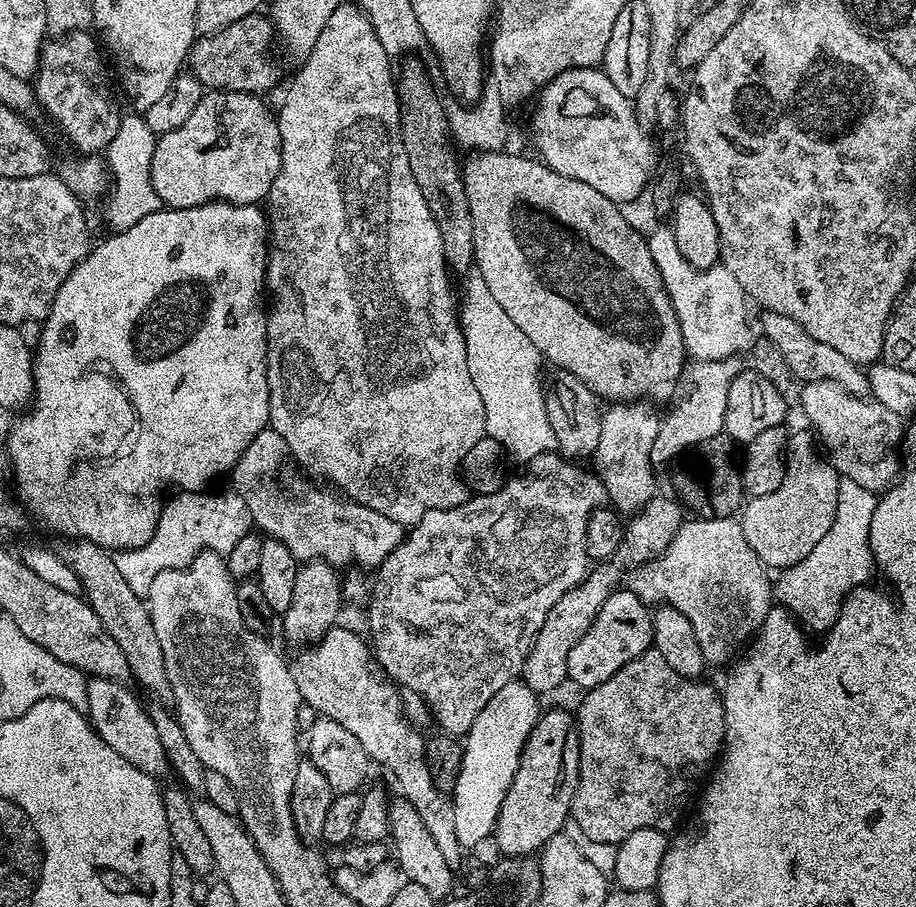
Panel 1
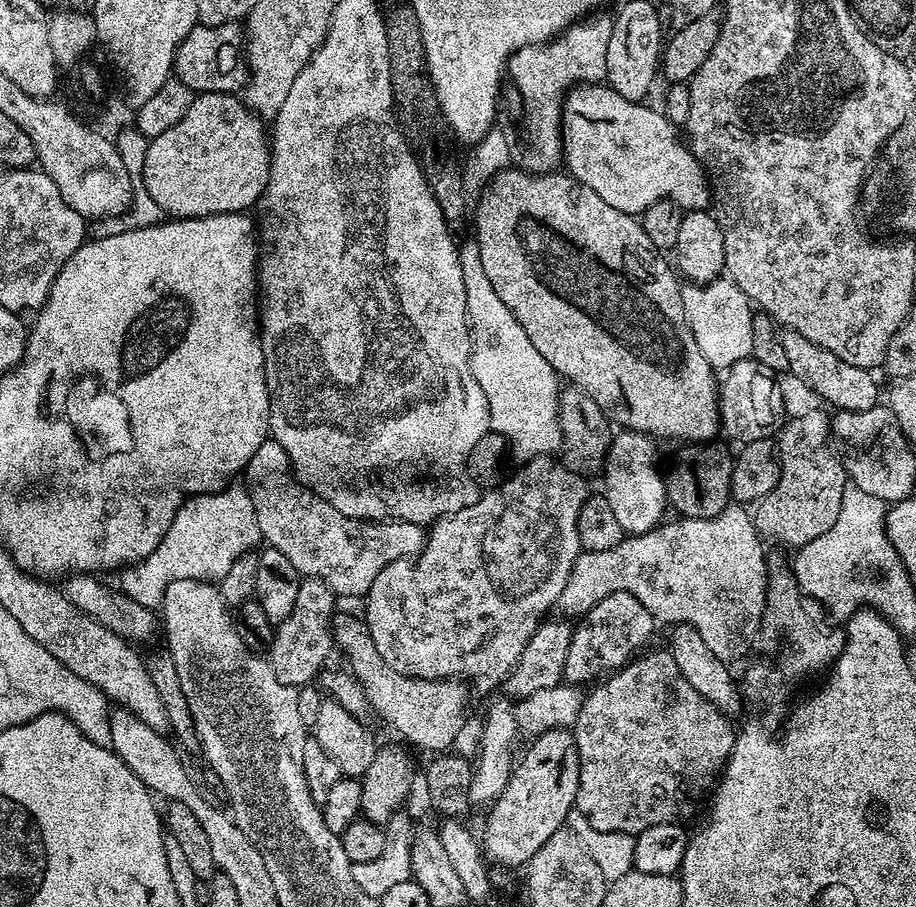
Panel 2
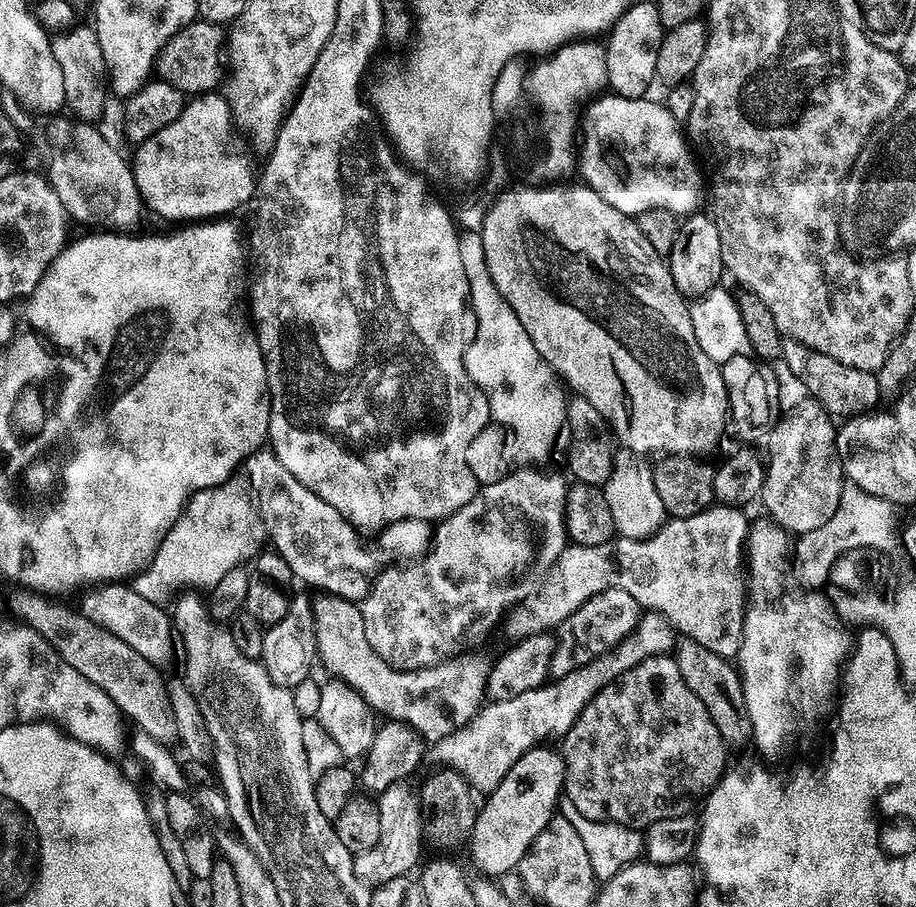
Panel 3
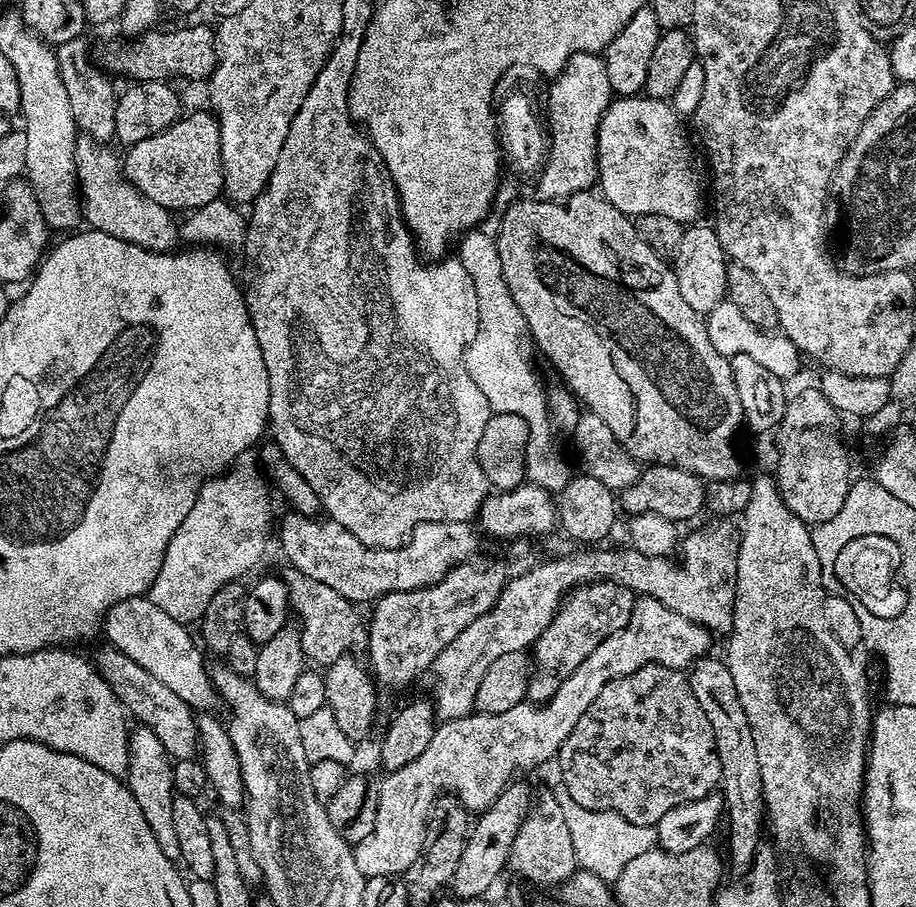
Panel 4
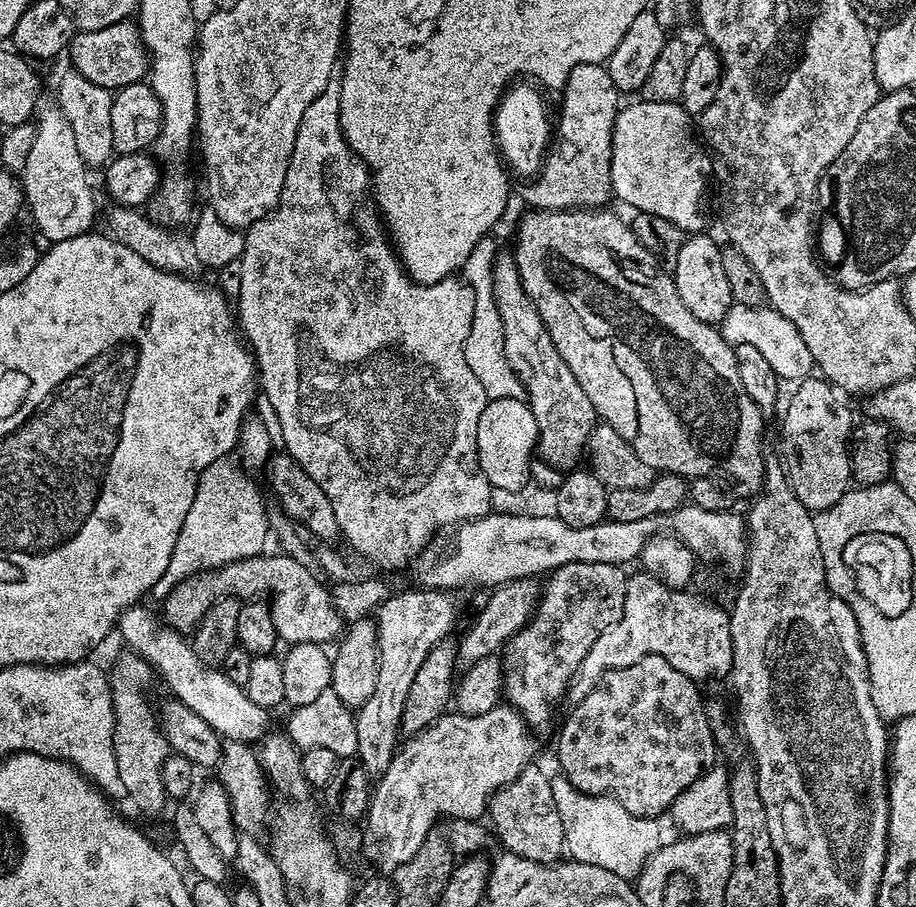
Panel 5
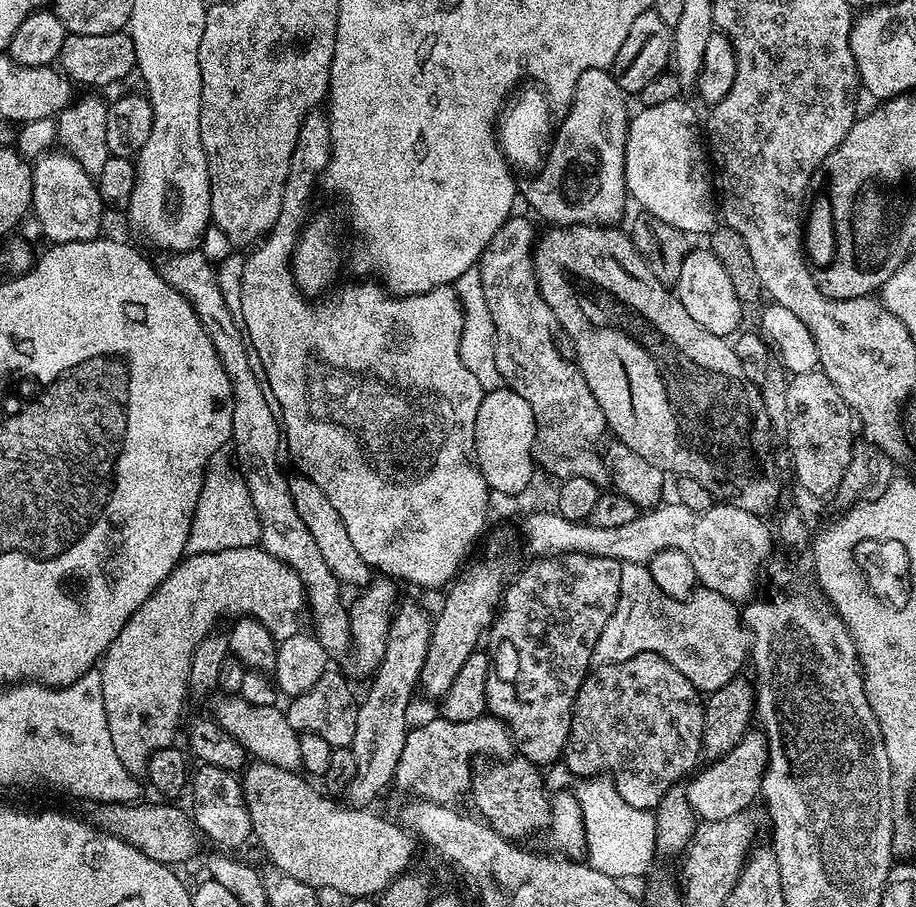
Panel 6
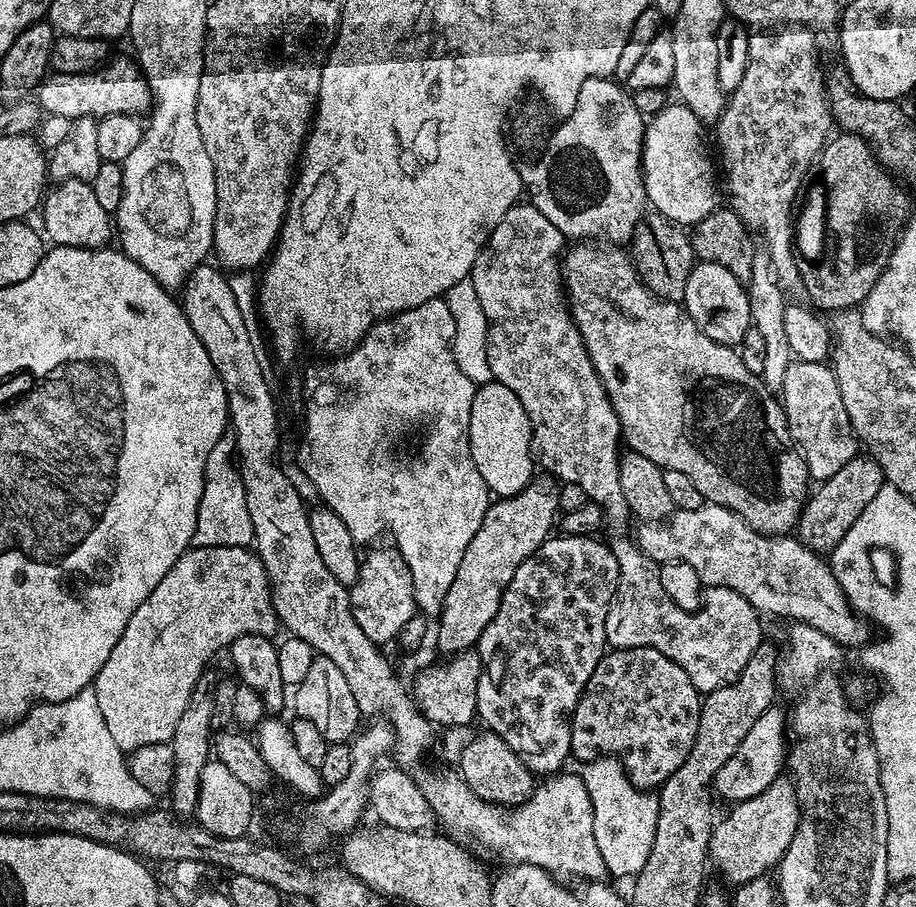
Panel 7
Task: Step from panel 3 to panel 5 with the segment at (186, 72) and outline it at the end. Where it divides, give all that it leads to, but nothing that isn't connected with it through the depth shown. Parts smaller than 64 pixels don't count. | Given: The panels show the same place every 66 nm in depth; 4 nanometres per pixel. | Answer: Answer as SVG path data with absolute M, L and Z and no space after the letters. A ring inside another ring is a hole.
M131 19L118 22L114 26L102 26L102 30L77 31L68 43L66 56L72 59L71 67L75 71L90 78L94 86L109 90L141 83L150 71L148 47L140 36L139 27Z

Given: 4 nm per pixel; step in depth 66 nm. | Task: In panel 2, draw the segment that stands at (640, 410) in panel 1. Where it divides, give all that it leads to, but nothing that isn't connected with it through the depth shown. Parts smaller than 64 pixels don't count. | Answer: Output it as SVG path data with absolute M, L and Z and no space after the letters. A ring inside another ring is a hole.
M620 430L617 433L617 436L611 437L603 466L602 494L606 502L610 502L618 526L622 526L625 534L643 536L665 519L666 497L662 472L661 469L656 469L656 460L652 457L653 441L649 437L642 432L627 430Z

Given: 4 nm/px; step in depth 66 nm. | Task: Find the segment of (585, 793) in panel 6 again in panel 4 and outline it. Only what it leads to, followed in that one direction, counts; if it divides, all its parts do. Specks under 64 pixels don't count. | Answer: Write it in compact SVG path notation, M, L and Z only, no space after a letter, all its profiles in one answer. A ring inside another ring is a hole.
M563 786L557 787L555 793L558 806L562 806L562 818L566 818L566 826L570 826L576 863L581 869L612 882L620 875L626 862L631 862L633 858L638 858L638 854L646 854L657 847L655 827L638 826L614 811L602 812L580 806L578 802L574 802L574 798L570 798Z

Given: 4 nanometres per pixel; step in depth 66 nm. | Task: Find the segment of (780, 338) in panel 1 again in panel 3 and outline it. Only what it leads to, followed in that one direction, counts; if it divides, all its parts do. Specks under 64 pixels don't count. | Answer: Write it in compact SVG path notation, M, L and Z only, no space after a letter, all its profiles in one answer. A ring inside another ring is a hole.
M785 339L782 344L782 361L792 376L804 383L807 395L817 400L820 407L834 418L851 418L873 411L881 401L880 381L877 373L866 370L854 370L854 366L842 366L842 362L830 358L830 354L818 354L802 342Z

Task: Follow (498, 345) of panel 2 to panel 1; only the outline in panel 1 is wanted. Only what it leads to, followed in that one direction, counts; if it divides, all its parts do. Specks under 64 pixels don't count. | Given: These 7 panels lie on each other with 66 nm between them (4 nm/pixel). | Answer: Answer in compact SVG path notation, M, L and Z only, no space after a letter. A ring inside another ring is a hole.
M475 270L463 277L464 296L462 292L462 305L459 307L460 327L464 329L464 341L466 342L466 362L470 366L470 378L474 387L478 389L478 395L482 397L484 407L484 431L491 439L503 446L505 453L521 462L527 462L538 458L538 454L553 451L556 447L554 430L550 426L547 417L547 402L544 398L545 385L540 384L540 364L542 357L539 350L514 326L514 321L502 310L502 305L490 294L486 286L486 278Z

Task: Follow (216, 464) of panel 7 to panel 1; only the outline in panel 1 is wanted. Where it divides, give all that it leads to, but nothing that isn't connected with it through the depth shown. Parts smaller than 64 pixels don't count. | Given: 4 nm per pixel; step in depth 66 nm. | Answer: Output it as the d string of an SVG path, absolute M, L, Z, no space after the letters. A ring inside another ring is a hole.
M177 491L161 509L154 538L141 548L126 548L115 553L116 565L130 590L140 597L147 597L150 586L162 570L185 568L199 552L227 554L253 527L252 515L239 491L212 492Z

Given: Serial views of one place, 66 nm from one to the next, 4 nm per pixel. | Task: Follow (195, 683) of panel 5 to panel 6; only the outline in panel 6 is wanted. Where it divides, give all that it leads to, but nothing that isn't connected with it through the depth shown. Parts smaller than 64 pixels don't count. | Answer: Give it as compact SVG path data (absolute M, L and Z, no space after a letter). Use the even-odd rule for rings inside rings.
M225 695L219 698L214 713L215 720L243 746L251 757L282 769L297 771L300 768L300 736L291 726L287 713L282 708L277 705L254 706L239 695Z

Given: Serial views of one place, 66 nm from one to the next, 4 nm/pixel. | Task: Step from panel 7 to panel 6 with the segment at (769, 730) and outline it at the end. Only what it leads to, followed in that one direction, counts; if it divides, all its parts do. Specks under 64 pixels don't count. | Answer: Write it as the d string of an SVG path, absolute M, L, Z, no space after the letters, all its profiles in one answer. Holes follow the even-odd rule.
M749 729L740 742L728 751L724 756L713 759L704 770L699 769L690 779L686 786L687 800L694 813L701 821L721 821L723 818L733 817L734 814L749 809L750 805L761 793L765 766L768 765L768 740L759 729Z

